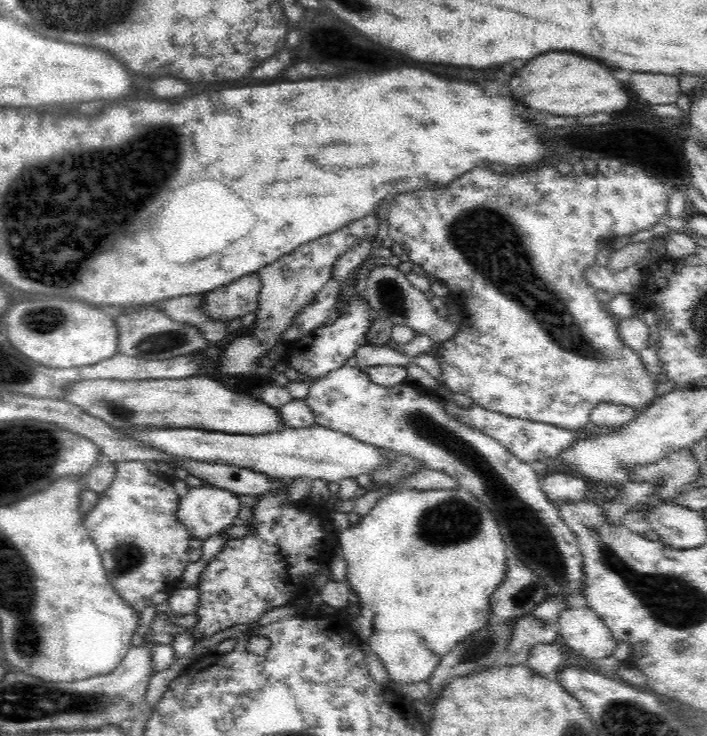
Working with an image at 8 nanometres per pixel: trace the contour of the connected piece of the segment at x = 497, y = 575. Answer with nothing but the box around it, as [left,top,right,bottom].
[339,489,507,658]

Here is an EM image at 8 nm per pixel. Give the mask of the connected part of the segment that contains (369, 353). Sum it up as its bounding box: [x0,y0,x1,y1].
[355,345,416,368]

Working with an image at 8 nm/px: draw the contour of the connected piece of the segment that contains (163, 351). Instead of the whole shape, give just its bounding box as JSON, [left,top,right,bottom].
[116,307,208,360]

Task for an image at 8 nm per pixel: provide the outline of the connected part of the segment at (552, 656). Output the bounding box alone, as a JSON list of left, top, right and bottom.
[526,641,567,678]

